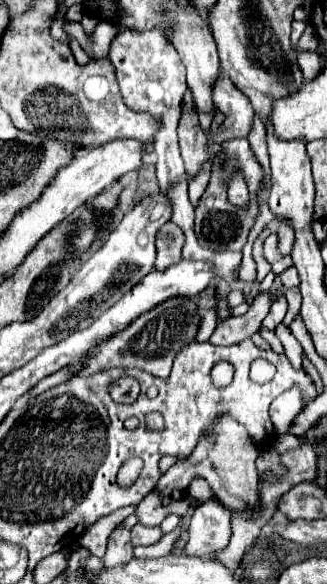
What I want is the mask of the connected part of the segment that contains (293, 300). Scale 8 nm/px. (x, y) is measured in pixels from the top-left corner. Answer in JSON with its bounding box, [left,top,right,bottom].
[283,287,302,327]

